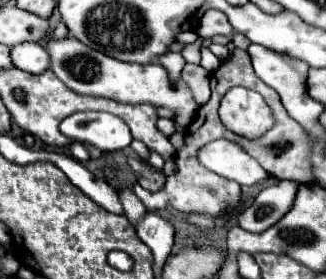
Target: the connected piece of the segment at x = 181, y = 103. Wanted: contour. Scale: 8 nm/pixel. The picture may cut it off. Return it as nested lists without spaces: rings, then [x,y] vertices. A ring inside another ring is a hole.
[[[75,38],[65,40],[49,40],[47,52],[51,56],[51,70],[55,76],[69,86],[77,94],[89,94],[89,96],[103,96],[117,102],[147,102],[153,106],[163,106],[174,112],[174,120],[183,128],[187,128],[197,112],[197,104],[191,96],[189,86],[179,80],[179,88],[171,88],[171,80],[167,70],[161,64],[127,64],[113,60],[101,52],[95,52],[81,44]]]

